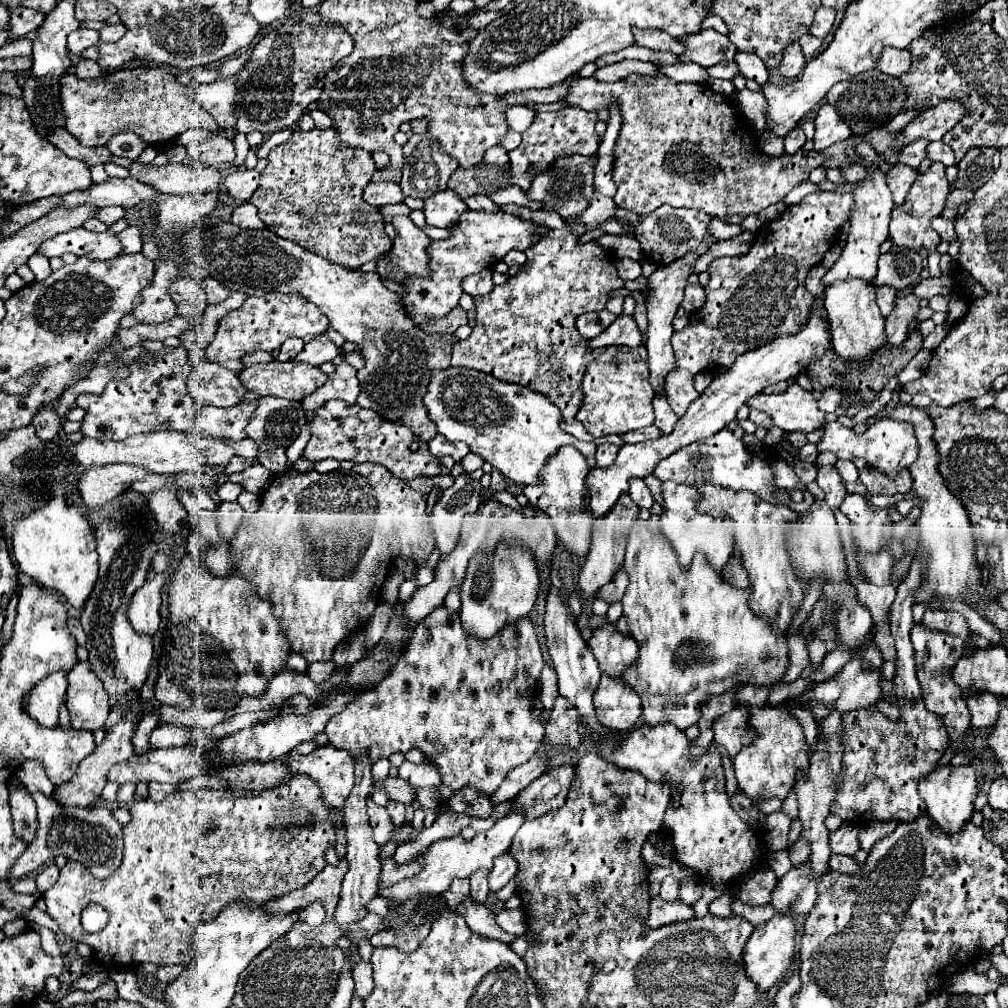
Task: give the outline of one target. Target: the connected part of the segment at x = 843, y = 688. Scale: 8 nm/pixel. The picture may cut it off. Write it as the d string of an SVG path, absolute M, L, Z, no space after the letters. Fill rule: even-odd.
M867 646L867 650L863 650L863 654L857 654L851 662L847 662L835 676L827 678L825 682L821 684L815 684L807 694L795 698L793 702L799 704L801 708L809 708L813 718L819 722L823 718L827 718L833 710L845 714L845 712L851 712L851 710L859 710L859 708L867 708L871 704L875 704L879 698L881 698L881 688L879 688L879 682L881 682L881 668L883 666L883 658L881 658L881 652L877 650L877 646ZM867 660L875 666L875 674L867 674L867 670L861 668L861 662Z

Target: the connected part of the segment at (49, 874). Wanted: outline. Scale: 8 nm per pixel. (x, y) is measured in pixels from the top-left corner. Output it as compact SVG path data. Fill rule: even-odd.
M55 864L45 866L35 878L37 880L37 898L41 898L57 882L57 878L59 878L59 868Z

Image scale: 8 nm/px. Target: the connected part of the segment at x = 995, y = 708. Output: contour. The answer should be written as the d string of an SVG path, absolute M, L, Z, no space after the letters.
M975 694L967 698L967 708L971 712L971 724L975 728L987 728L995 722L995 714L999 714L999 700L995 694Z

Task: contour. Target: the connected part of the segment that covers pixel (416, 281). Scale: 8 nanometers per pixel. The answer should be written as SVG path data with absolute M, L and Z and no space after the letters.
M465 210L457 224L453 224L449 238L435 240L427 248L429 254L429 276L411 274L403 280L401 304L407 314L413 318L417 326L427 322L429 318L443 318L459 304L463 294L461 282L469 274L477 274L483 268L491 268L497 264L509 250L525 252L535 246L547 226L535 224L533 220L525 220L517 214L507 212L485 212L485 210Z

